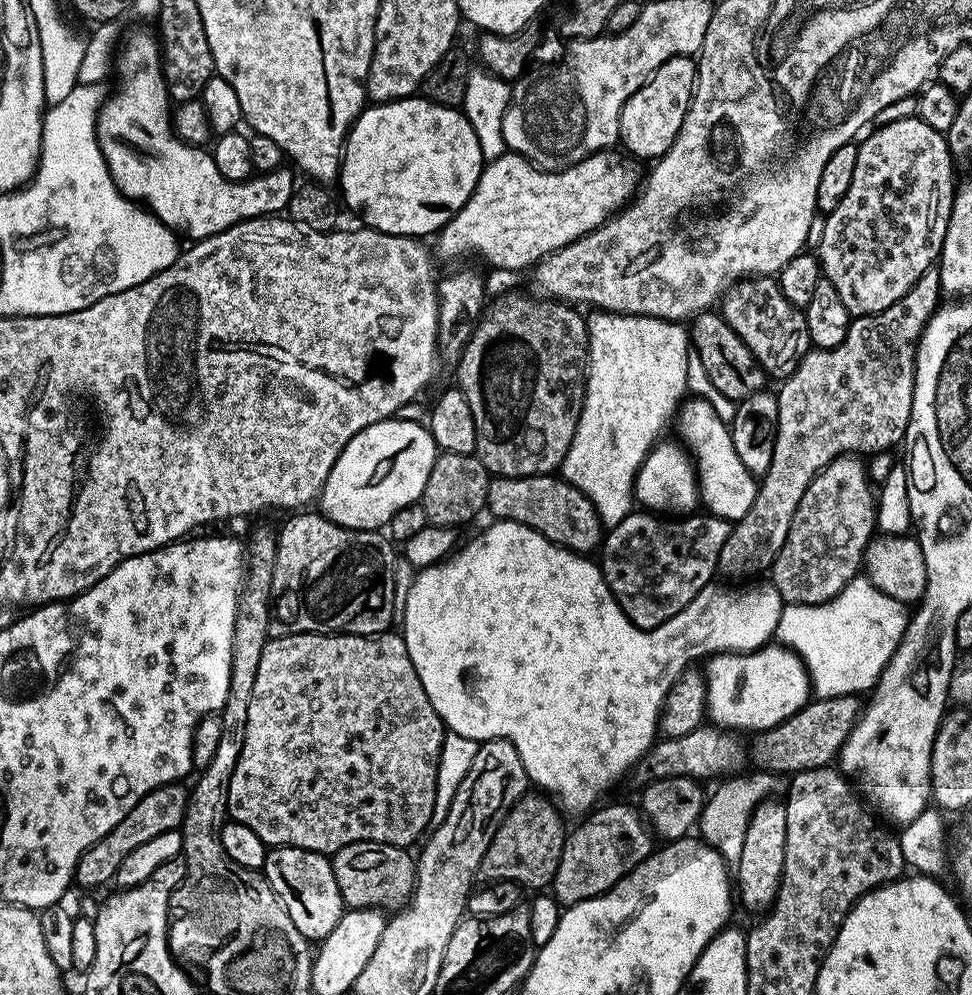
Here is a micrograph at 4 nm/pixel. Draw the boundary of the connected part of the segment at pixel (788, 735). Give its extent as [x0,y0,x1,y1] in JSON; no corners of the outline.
[750,695,862,774]

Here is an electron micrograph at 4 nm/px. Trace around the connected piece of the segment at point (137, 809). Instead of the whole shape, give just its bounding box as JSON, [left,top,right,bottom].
[75,782,189,888]

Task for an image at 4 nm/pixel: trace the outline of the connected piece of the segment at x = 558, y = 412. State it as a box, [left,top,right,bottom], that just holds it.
[455,296,588,476]

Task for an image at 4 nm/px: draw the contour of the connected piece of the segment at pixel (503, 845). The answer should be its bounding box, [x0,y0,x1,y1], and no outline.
[478,795,565,890]

